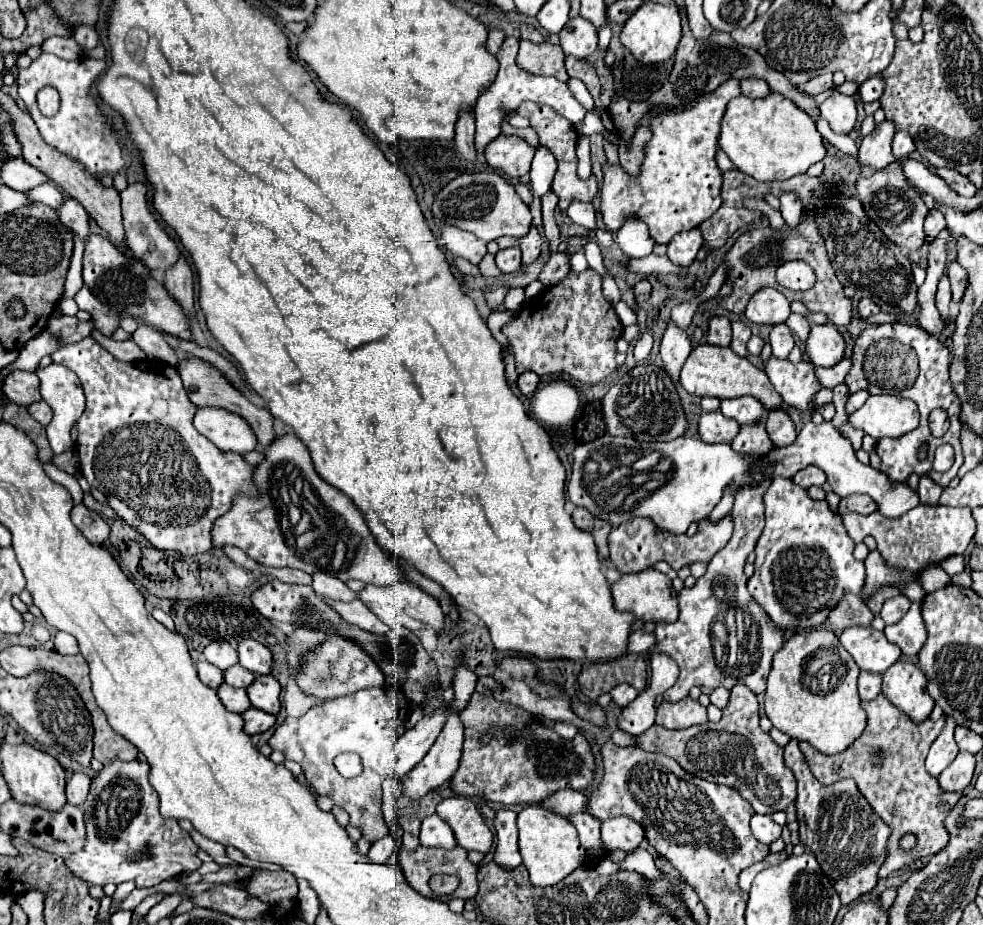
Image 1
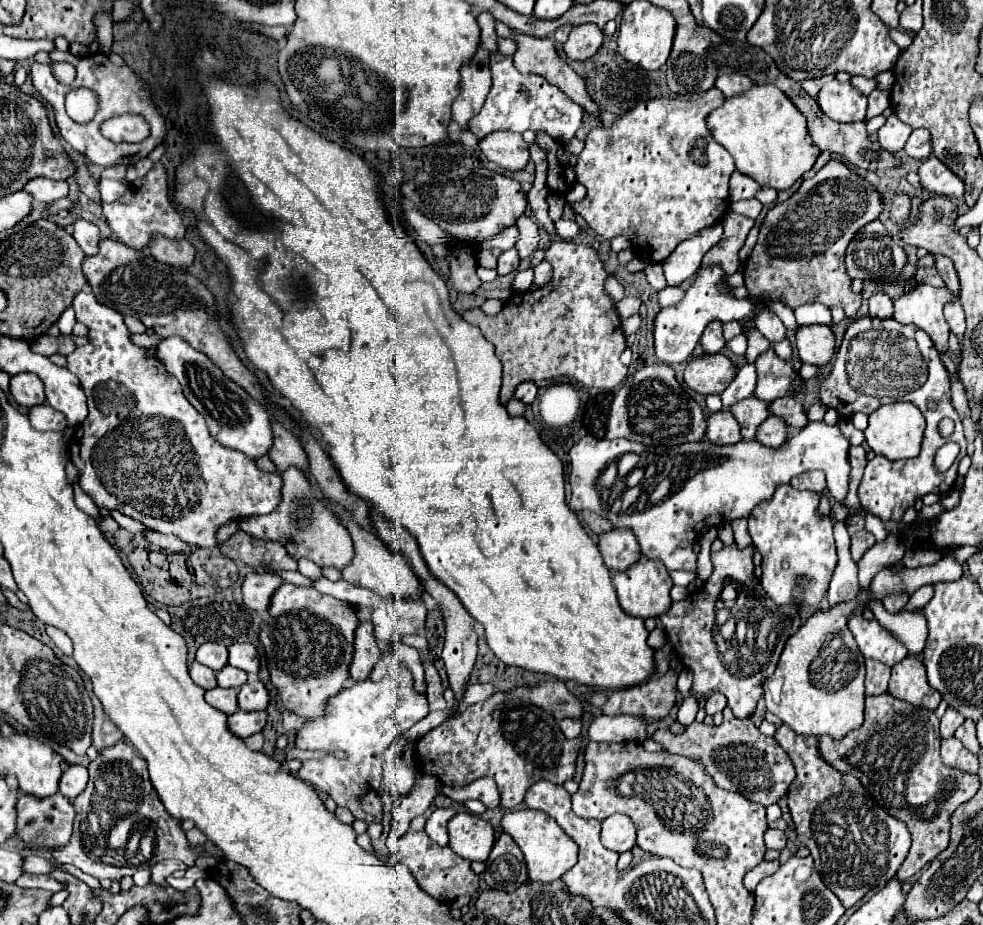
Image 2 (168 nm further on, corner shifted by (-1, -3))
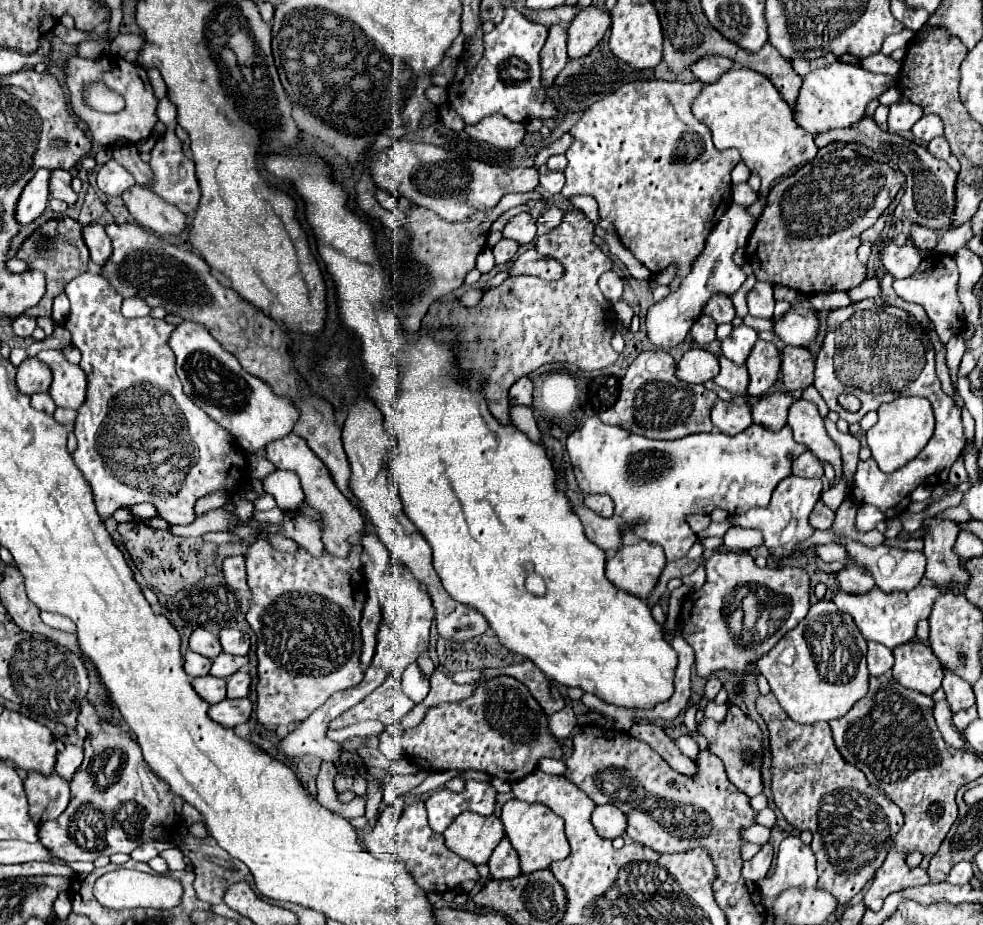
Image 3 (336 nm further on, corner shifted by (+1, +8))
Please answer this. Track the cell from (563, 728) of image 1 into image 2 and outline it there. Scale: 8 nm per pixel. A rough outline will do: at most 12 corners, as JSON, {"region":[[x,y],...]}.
{"region":[[566,718],[560,730],[566,738],[576,738],[582,730],[582,720]]}

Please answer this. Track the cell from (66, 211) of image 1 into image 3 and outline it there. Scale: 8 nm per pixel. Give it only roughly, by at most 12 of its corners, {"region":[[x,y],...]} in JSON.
{"region":[[86,225],[84,241],[90,257],[104,267],[112,243],[102,225]]}

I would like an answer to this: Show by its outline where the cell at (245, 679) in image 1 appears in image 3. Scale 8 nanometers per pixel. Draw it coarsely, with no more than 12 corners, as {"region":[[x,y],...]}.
{"region":[[220,653],[212,659],[210,675],[230,677],[248,659]]}

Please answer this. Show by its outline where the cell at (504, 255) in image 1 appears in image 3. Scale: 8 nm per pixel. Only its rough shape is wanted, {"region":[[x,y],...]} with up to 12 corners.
{"region":[[500,239],[492,247],[496,263],[508,263],[520,245]]}

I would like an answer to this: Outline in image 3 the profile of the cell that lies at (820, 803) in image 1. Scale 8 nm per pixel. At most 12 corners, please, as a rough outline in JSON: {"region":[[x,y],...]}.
{"region":[[772,693],[774,805],[812,831],[818,889],[844,905],[904,817],[842,759],[826,721]]}

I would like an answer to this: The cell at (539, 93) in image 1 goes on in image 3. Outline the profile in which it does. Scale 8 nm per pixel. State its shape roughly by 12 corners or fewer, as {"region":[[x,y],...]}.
{"region":[[516,5],[448,87],[466,125],[554,117],[540,87],[544,25]]}

